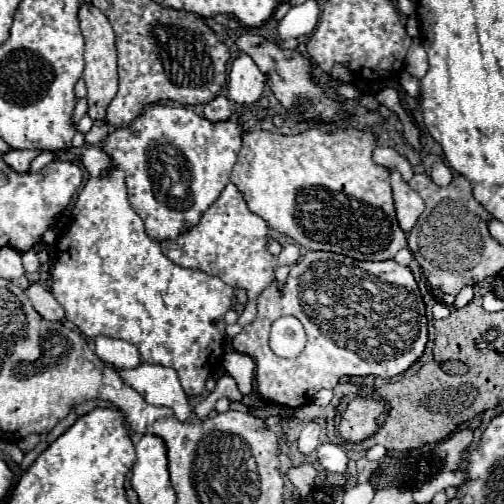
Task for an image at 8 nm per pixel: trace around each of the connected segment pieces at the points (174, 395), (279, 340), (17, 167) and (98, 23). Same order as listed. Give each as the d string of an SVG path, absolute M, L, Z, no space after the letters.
M139 364L137 368L117 372L123 378L123 382L137 390L149 404L171 408L181 422L185 422L191 416L189 400L173 368L157 364Z
M284 316L274 323L269 346L277 356L295 358L303 352L305 342L307 342L305 330L295 317Z
M11 150L7 154L3 154L3 160L7 162L7 166L11 166L17 174L25 174L29 170L29 162L37 156L37 150Z
M83 4L79 10L81 32L85 36L85 74L83 80L87 84L87 102L91 120L105 120L107 106L117 94L117 50L115 50L115 34L109 20L103 16L99 8L93 4Z

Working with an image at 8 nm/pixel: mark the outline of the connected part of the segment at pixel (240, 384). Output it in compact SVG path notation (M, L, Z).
M227 352L225 354L225 362L223 362L223 368L229 376L235 378L237 382L237 388L243 396L251 394L251 388L253 388L253 372L255 372L255 362L251 356L247 354L239 354L239 352Z

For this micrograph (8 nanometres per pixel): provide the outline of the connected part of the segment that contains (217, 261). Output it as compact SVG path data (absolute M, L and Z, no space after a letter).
M227 184L217 202L213 202L209 210L201 216L199 224L181 234L175 240L175 246L173 240L163 240L161 250L171 262L183 268L201 270L209 276L221 278L225 284L233 288L243 288L247 292L247 304L243 314L239 316L239 324L243 322L241 326L247 326L255 318L257 298L273 282L275 270L285 264L293 266L299 260L299 252L281 252L279 256L273 256L267 250L267 236L267 226L263 230L261 216L249 212L245 208L241 192L233 184Z

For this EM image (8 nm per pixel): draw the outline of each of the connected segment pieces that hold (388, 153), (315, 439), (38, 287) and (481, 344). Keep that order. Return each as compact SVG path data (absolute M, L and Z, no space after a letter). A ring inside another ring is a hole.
M385 146L375 148L373 160L375 160L377 164L389 168L389 170L399 170L399 174L401 174L401 178L403 178L405 182L409 182L409 180L413 178L413 168L411 168L411 164L407 162L407 158L403 158L403 156L401 156L399 152L395 152L393 148L385 148Z
M315 422L305 424L305 428L299 434L297 444L299 444L299 452L303 456L311 456L319 446L319 424L315 424Z
M39 282L31 284L25 294L29 296L33 308L47 320L55 322L55 320L63 320L65 318L65 310L59 306L59 302L53 298L53 294Z
M489 328L489 330L485 330L485 332L475 340L475 344L477 344L479 350L487 350L487 346L491 346L491 344L497 340L497 336L499 336L499 330Z

